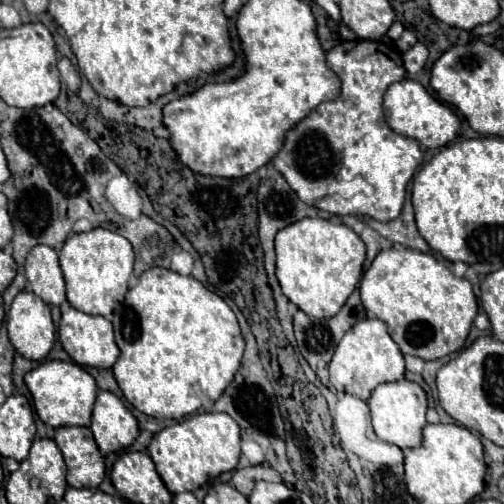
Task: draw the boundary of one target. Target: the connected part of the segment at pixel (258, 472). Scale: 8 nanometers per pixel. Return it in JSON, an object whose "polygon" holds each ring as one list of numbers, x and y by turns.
{"polygon":[[267,463,263,465,253,465,253,467,247,467,247,469,235,469,233,471,233,477,231,477,231,483,235,485,237,491,241,491,245,497,251,495,253,487,257,481,273,481,273,483,281,483,281,477,279,473,269,467]]}

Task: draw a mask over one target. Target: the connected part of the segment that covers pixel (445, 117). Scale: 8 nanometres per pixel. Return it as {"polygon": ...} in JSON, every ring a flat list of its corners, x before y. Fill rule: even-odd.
{"polygon":[[403,79,403,81,389,85,389,89,385,91,383,111,385,111,385,119,387,119,389,127,395,133,417,139,427,149,445,147,449,141,455,139,455,135,461,127,461,121,451,111,451,107,437,101,419,81,413,81,413,79]]}

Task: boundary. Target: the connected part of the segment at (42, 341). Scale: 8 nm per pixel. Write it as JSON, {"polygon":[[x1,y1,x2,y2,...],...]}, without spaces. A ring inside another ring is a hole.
{"polygon":[[21,291,13,299,7,315,7,331,13,347,25,359,45,359,55,343,55,325,49,305,31,291]]}

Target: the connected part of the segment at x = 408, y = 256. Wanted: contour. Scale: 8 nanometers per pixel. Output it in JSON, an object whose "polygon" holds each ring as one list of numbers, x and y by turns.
{"polygon":[[385,249,381,251,371,267,365,271,361,285,361,301,369,313,373,313,377,319,387,323,389,335,393,341,401,347,405,355,421,357,421,359,441,359,445,355,451,355,459,351,469,335,469,329,473,325,473,319,477,315,477,303,473,295,473,287,467,279,455,277,445,265,437,263,437,259,431,253,421,253,413,249]]}

